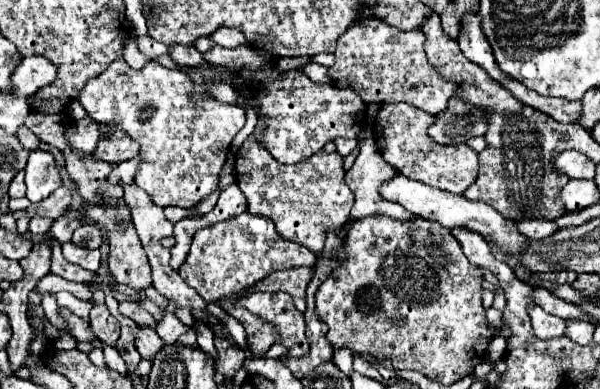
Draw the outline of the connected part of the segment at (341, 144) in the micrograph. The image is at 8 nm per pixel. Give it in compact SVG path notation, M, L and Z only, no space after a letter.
M338 137L338 139L334 139L334 145L336 145L336 151L346 157L358 145L358 141L356 139L342 139L342 137Z

